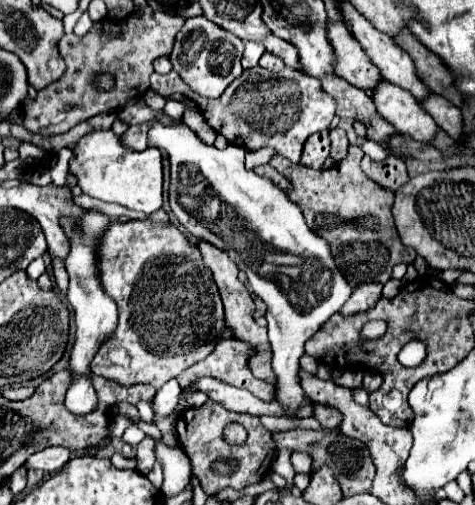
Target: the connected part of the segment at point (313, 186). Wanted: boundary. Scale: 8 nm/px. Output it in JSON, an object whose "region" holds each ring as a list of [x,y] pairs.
{"region":[[[350,145],[346,159],[342,159],[340,163],[332,165],[326,171],[322,171],[322,169],[308,169],[301,163],[290,163],[282,155],[274,155],[270,159],[270,165],[280,175],[284,175],[290,181],[290,185],[292,185],[290,191],[286,191],[288,199],[294,201],[296,205],[300,205],[300,209],[304,213],[304,219],[310,225],[310,229],[318,237],[322,237],[322,239],[326,239],[330,243],[330,251],[334,255],[334,261],[338,263],[338,269],[342,271],[342,275],[346,275],[350,287],[358,287],[362,283],[372,283],[372,281],[386,283],[392,277],[392,267],[394,265],[398,265],[398,263],[412,263],[416,259],[416,251],[406,247],[406,245],[402,245],[402,241],[398,237],[398,231],[394,227],[394,219],[392,219],[392,213],[390,213],[392,203],[394,203],[394,193],[390,189],[370,181],[362,173],[362,169],[360,169],[362,155],[364,153],[362,153],[360,147]]]}

